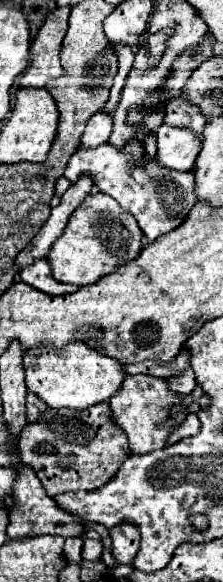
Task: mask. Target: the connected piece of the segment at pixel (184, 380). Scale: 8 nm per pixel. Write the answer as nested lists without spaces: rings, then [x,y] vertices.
[[[188,366],[182,374],[178,376],[170,376],[166,378],[166,382],[170,384],[170,388],[174,388],[174,392],[182,392],[182,394],[190,394],[196,386],[196,380],[194,380],[194,370]]]

